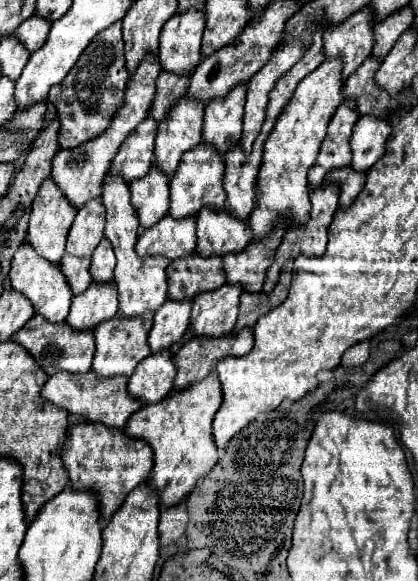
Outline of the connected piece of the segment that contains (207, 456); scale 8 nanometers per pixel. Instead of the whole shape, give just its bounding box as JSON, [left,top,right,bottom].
[124,374,222,506]

